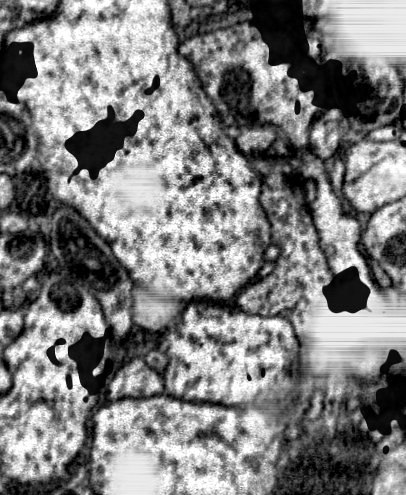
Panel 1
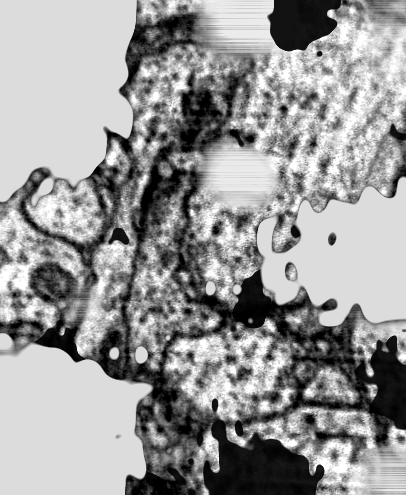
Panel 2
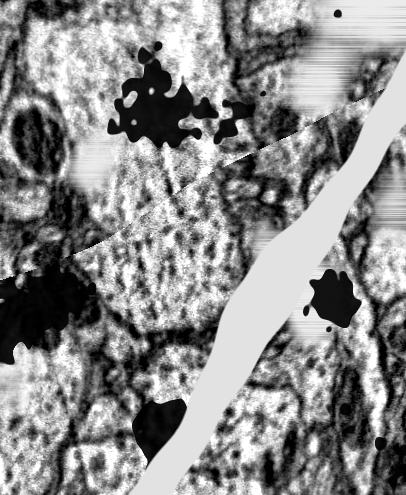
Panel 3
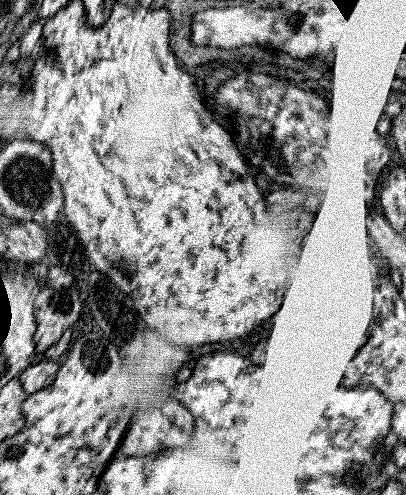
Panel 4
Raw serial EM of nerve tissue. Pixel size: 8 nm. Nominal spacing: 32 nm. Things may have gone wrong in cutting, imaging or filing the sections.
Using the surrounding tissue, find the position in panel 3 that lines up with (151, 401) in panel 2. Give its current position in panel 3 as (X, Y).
(307, 449)

